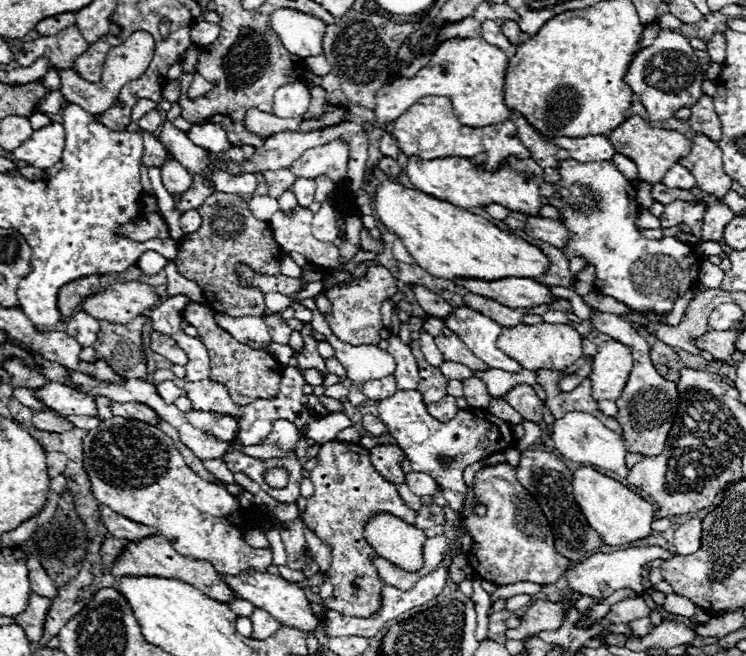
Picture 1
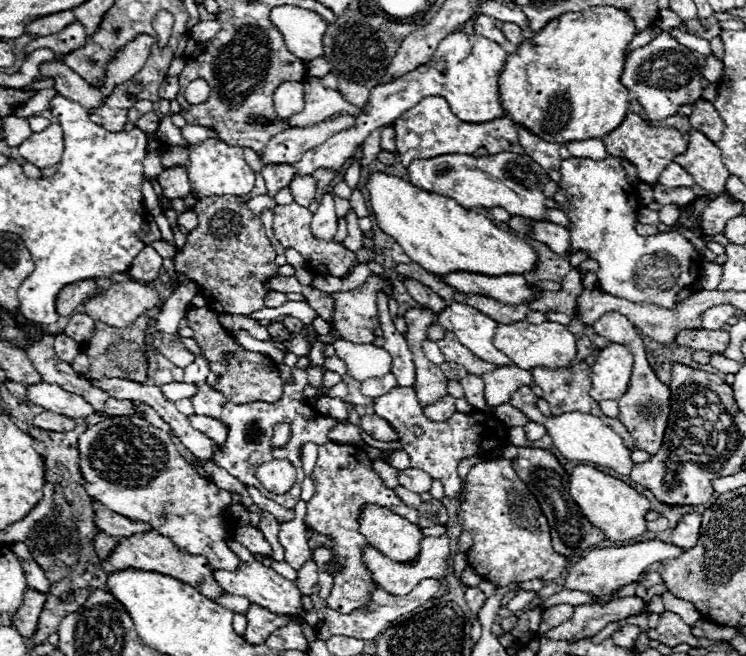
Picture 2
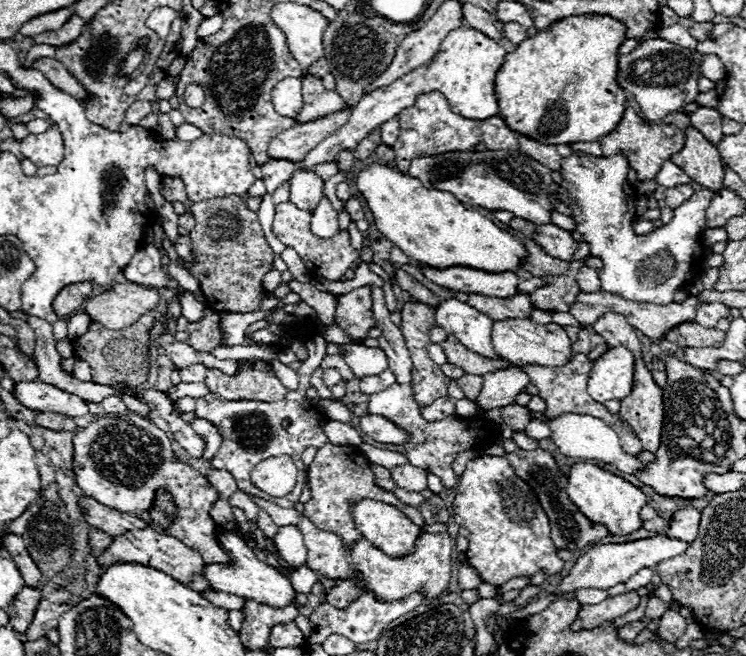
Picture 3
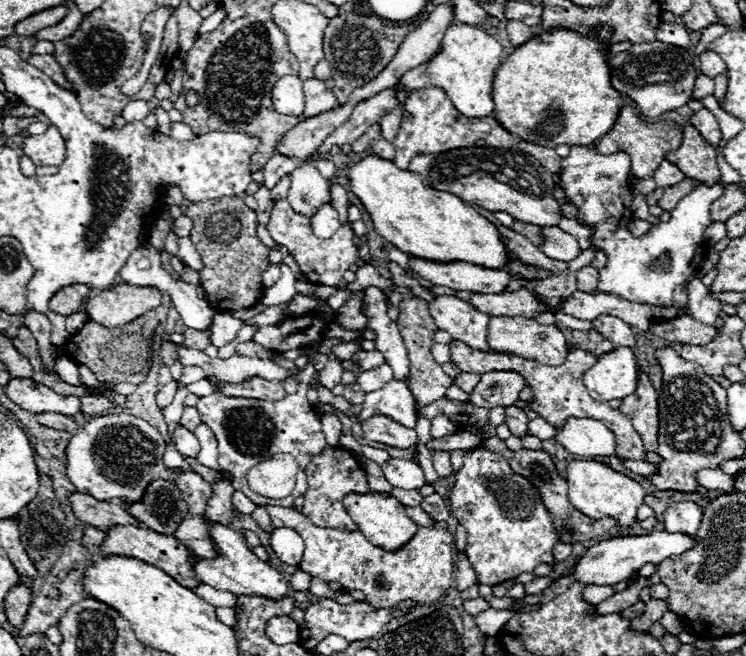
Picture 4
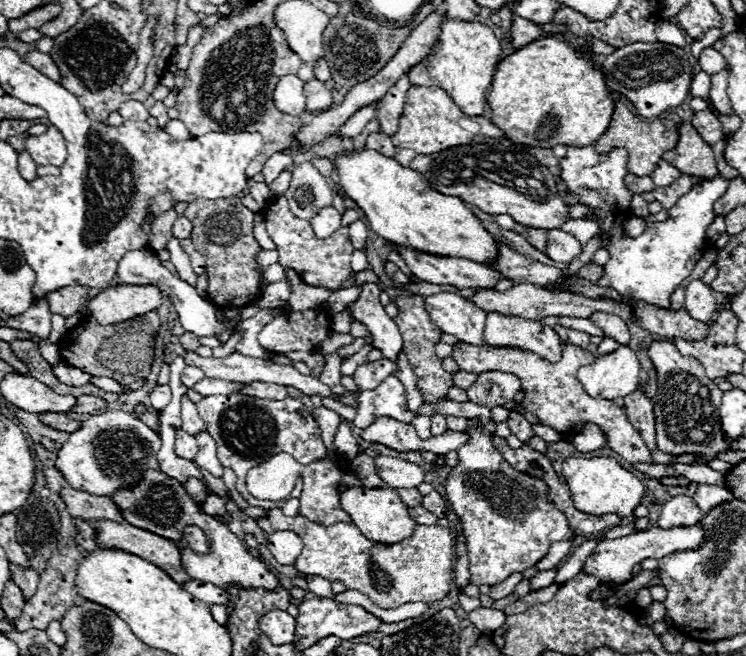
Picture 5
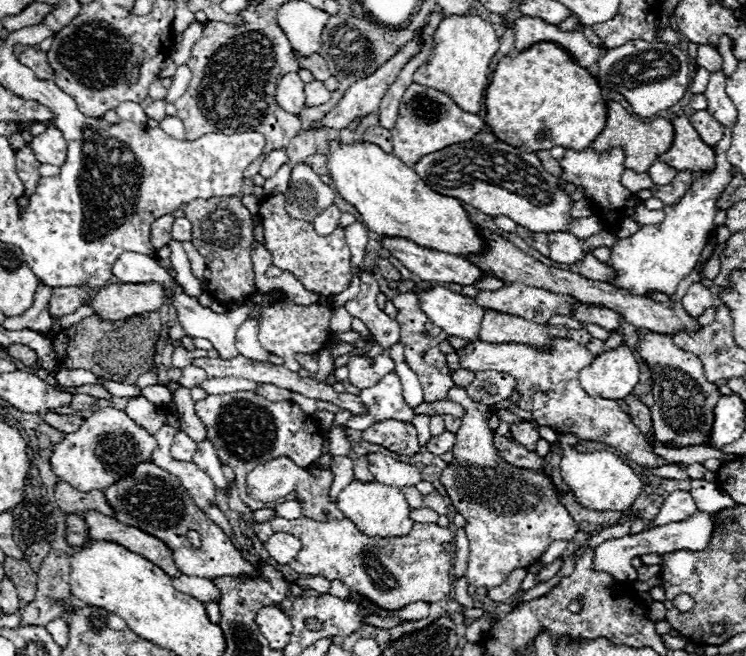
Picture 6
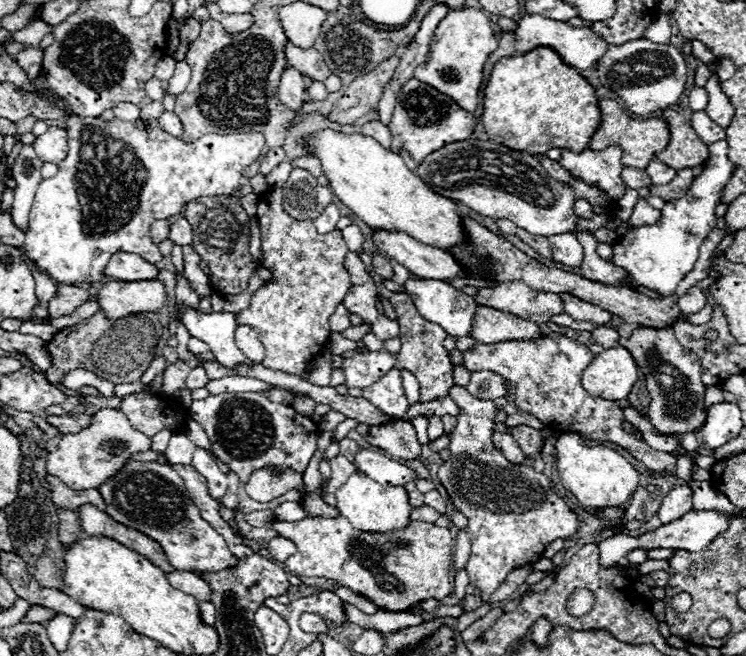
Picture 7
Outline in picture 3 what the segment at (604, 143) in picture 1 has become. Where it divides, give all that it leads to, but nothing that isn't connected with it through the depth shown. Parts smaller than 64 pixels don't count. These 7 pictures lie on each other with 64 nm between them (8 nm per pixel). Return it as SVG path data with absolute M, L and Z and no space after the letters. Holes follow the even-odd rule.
M574 142L574 144L570 144L570 148L574 152L586 152L590 156L602 156L600 142Z

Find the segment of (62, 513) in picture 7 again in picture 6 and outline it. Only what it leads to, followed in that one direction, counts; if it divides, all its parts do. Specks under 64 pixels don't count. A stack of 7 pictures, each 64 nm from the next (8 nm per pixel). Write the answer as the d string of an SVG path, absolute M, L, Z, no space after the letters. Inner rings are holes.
M68 514L68 518L66 518L66 526L68 526L66 540L68 540L72 546L86 546L86 544L90 542L88 526L86 526L86 522L84 522L82 516Z

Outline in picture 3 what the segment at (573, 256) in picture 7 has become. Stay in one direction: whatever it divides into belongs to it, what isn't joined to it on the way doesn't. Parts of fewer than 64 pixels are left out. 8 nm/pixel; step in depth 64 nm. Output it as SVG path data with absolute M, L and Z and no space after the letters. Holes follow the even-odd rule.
M554 224L536 226L534 242L540 244L550 256L566 260L566 262L572 260L572 254L578 248L572 234L568 230L564 230L564 228L560 228L560 226L554 226Z

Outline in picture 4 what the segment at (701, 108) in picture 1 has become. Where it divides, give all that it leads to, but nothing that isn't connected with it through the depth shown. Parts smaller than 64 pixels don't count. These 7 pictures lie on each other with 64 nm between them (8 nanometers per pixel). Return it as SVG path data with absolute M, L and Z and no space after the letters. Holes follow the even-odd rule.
M702 108L702 110L694 112L690 124L694 124L694 128L698 128L698 132L702 132L702 136L704 136L706 142L710 142L714 146L720 146L720 140L722 140L720 126L718 126L716 116L710 110Z

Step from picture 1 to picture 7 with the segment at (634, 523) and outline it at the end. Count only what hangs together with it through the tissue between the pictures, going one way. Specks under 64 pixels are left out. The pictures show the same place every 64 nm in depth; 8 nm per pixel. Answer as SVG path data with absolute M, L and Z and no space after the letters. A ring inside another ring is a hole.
M574 432L562 434L556 440L558 474L566 490L570 490L584 508L620 508L638 488L640 476L624 456L606 446L584 446L582 438Z

